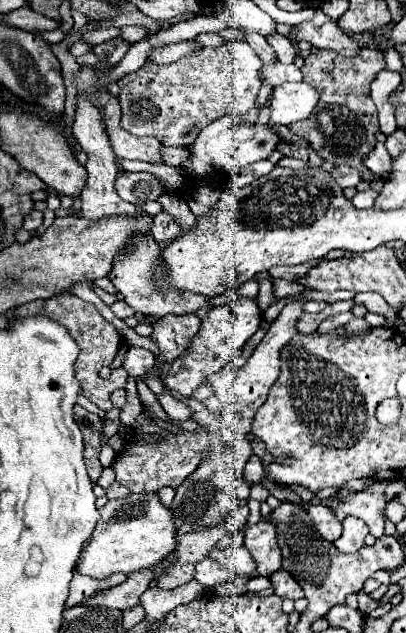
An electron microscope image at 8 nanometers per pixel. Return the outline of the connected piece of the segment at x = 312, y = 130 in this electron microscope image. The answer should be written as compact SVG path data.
M349 34L361 44L361 54L343 58L331 50L317 50L309 54L301 66L303 80L319 92L319 104L309 118L293 122L293 134L311 144L311 148L333 166L351 166L361 172L363 182L373 182L375 174L365 168L365 156L375 148L375 134L379 132L377 106L369 96L371 80L385 68L383 54L373 46L369 34Z

